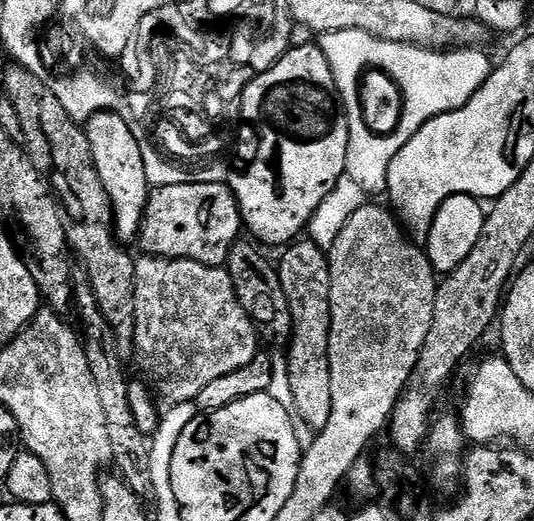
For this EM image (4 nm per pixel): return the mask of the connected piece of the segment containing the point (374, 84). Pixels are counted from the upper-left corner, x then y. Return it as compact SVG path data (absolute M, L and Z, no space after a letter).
M359 29L324 32L320 36L319 46L331 65L335 85L339 89L349 118L349 144L345 166L348 177L337 180L335 189L323 201L323 205L319 205L307 228L308 238L320 247L330 249L335 245L336 238L348 218L367 203L365 191L369 195L382 194L385 191L387 169L395 153L399 153L399 149L403 149L403 145L407 145L407 141L411 141L411 137L415 137L415 133L419 133L419 129L423 129L427 121L467 105L467 101L471 101L474 93L487 81L491 62L489 63L481 49L453 49L446 53L432 47L416 47L414 43L383 41Z

